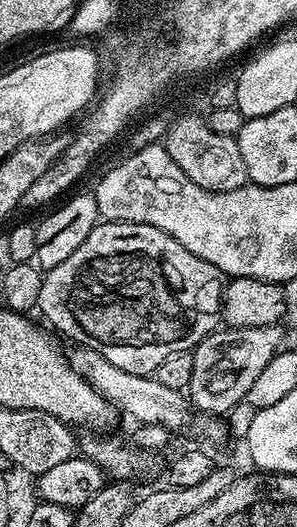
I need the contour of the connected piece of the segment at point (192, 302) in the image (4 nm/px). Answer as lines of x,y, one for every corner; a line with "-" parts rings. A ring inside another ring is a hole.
100,221
89,233
89,237
85,237
85,241
81,241
81,245
77,245
77,249
73,253
69,253
69,257
65,257
65,261
61,261
61,265
57,265
52,271
44,274
37,311
38,314
43,314
61,334
68,335
71,339
91,339
94,354
98,358
104,359
109,365
113,365
116,372
124,371
130,375
150,376
161,365
161,361
165,361
165,357
182,351
194,352
200,341
207,338
220,326
224,286
225,276
221,269
217,269
217,265
209,265
209,261
189,253
189,249
185,249
185,245
181,245
161,229
148,223

